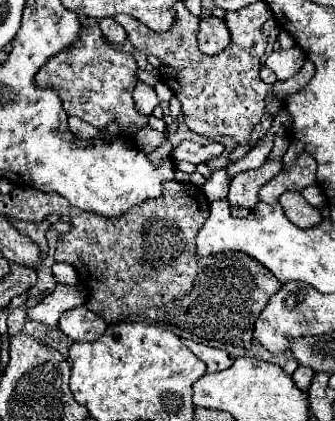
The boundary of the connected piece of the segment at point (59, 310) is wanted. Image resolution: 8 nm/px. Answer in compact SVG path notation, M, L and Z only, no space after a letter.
M58 284L58 288L44 298L38 306L28 310L28 320L36 320L36 322L44 322L44 324L58 324L58 318L66 312L72 310L76 306L84 304L84 294L76 288L76 286L68 286L68 284Z

